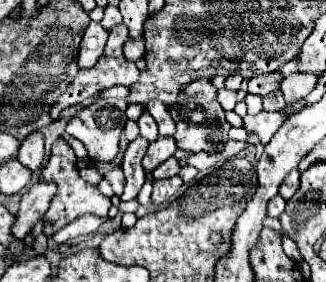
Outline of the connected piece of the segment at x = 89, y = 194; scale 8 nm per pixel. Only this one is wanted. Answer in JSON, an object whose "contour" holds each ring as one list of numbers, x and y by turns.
{"contour":[[58,138,58,140,54,142,54,146,52,146,52,156,50,156,46,168,42,170,40,178,42,178,42,180,52,180,52,182,58,184,58,192,56,192,56,196,52,198,48,212,44,214,44,232,46,232,48,236,52,236,54,232,58,232,60,228,64,228,66,224,74,222,76,218,80,218,80,216,84,216,84,214,96,214,96,216,102,216,102,218,108,216,108,211,112,206,110,198,102,196,96,186,92,186,92,184,88,184,88,182,84,182,84,180,80,178,76,154,74,154,72,146,70,146,64,138]]}

